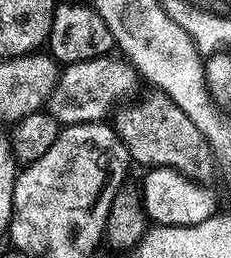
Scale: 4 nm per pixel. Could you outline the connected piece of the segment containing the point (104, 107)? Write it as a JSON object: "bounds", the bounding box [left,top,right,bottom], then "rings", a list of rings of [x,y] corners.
{"bounds":[47,56,135,127],"rings":[[[113,56],[96,58],[65,66],[60,71],[57,83],[47,99],[48,113],[57,123],[66,127],[84,122],[100,122],[110,117],[111,111],[118,105],[117,100],[129,90],[129,77],[135,74],[134,67],[128,61],[116,62],[115,59]]]}

